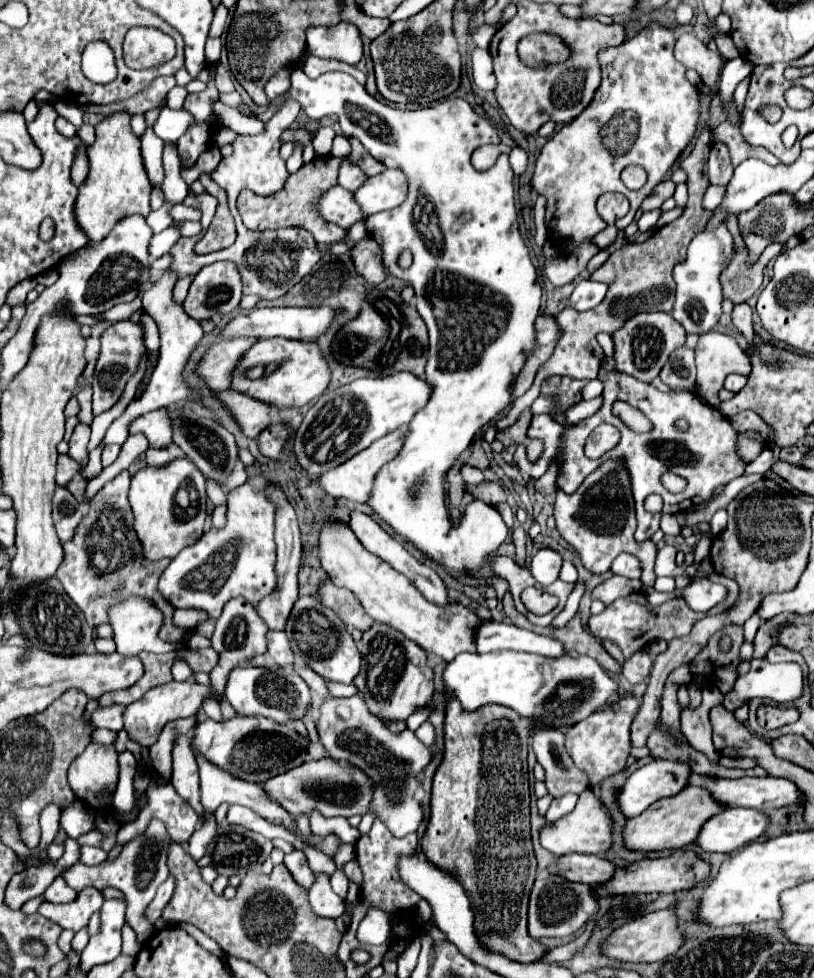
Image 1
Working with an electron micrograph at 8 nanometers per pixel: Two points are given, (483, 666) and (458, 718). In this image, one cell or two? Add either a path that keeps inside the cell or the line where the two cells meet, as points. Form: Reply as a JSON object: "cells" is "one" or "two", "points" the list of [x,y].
{"cells":"two","points":[[446,692],[452,693],[459,700],[460,705],[469,712],[478,710],[481,706],[498,704],[512,708],[523,718],[530,718],[534,724]]}

